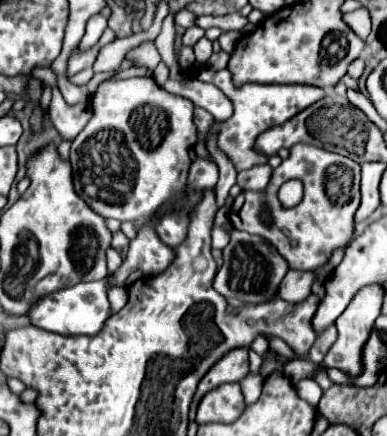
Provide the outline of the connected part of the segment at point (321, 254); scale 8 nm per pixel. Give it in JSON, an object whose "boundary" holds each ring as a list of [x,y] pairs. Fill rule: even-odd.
{"boundary":[[[296,145],[290,149],[290,157],[280,163],[280,167],[274,169],[270,185],[262,193],[252,193],[252,191],[242,191],[236,197],[236,205],[242,205],[238,211],[238,221],[240,229],[260,235],[266,241],[270,241],[278,253],[290,263],[290,269],[300,269],[300,271],[314,271],[326,263],[330,257],[330,251],[348,243],[352,235],[352,223],[354,223],[354,213],[360,205],[360,197],[350,199],[344,205],[334,203],[326,195],[326,169],[330,165],[346,165],[350,159],[312,147],[312,145]],[[288,179],[300,179],[304,183],[304,199],[296,207],[282,207],[278,201],[278,189],[284,181]],[[268,203],[268,209],[272,213],[272,225],[270,227],[258,227],[258,205]]]}

